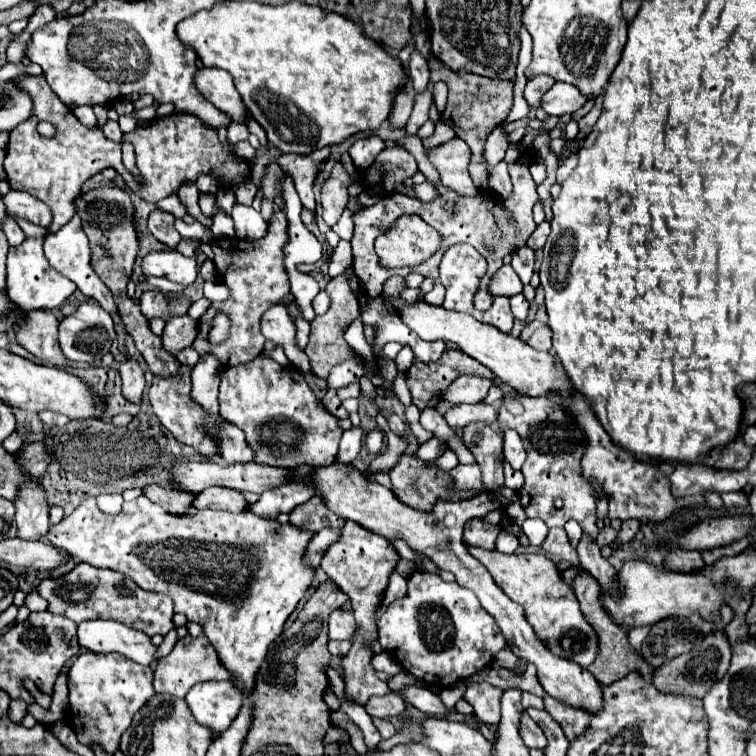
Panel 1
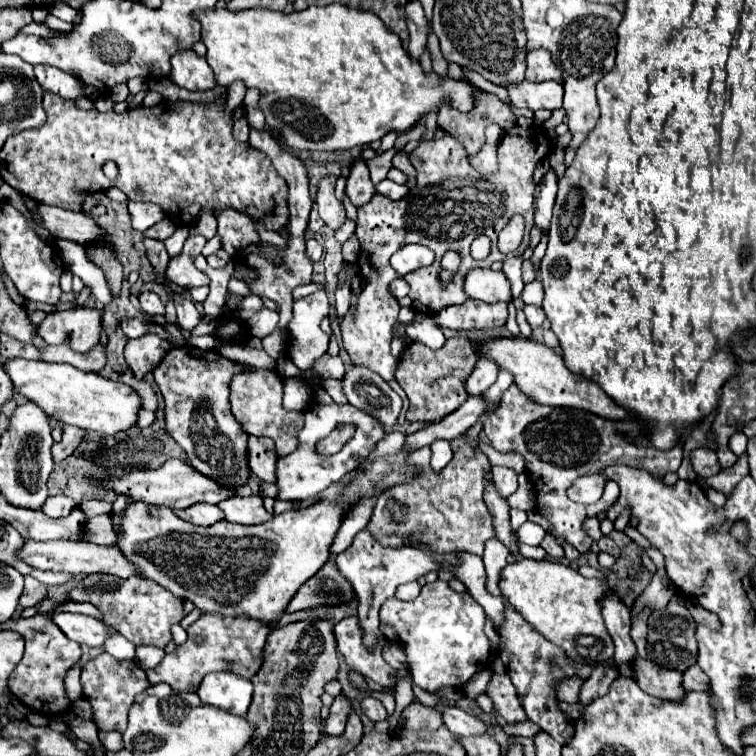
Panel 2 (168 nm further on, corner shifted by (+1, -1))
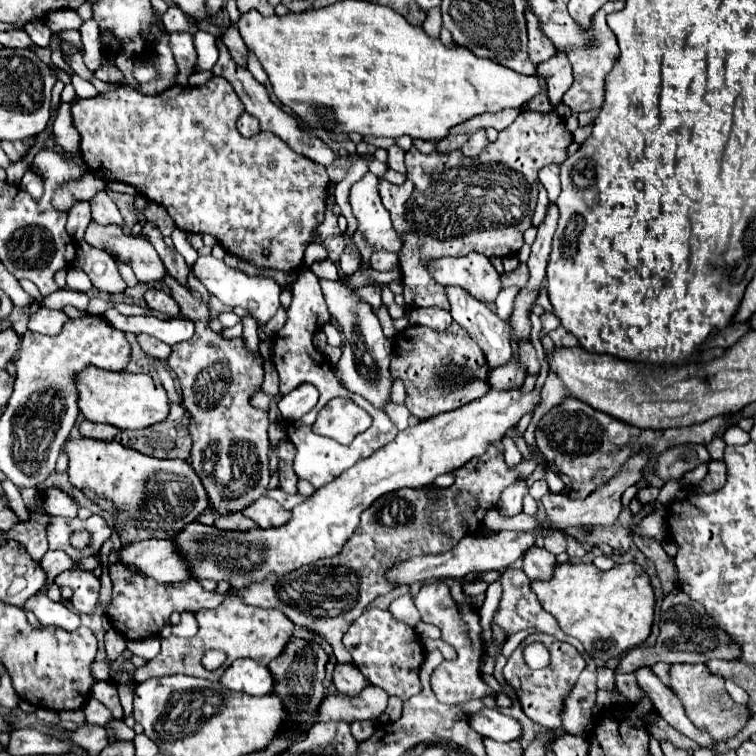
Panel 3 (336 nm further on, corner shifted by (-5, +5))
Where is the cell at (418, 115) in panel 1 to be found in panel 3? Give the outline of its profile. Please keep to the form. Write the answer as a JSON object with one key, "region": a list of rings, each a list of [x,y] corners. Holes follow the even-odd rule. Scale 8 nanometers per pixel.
{"region":[[[434,7],[434,9],[430,9],[430,13],[428,13],[428,17],[426,17],[426,21],[424,21],[424,31],[428,33],[428,35],[434,35],[434,37],[438,37],[440,35],[440,27],[442,27],[442,17],[440,17],[440,7]]]}

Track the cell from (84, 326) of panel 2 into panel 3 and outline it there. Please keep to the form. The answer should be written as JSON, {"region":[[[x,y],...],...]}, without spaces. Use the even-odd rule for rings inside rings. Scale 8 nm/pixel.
{"region":[[[40,307],[36,313],[30,315],[28,321],[28,329],[36,331],[36,333],[46,333],[46,335],[56,335],[62,325],[66,323],[66,313],[64,311],[54,311],[54,309],[46,309]]]}

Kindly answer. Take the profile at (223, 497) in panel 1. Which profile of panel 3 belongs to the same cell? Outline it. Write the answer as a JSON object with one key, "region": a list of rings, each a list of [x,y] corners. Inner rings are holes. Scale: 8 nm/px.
{"region":[[[262,497],[258,503],[254,503],[254,507],[248,507],[246,511],[242,511],[246,517],[254,519],[262,529],[268,527],[282,527],[290,521],[292,513],[286,511],[280,503],[274,503],[274,499],[266,499]]]}

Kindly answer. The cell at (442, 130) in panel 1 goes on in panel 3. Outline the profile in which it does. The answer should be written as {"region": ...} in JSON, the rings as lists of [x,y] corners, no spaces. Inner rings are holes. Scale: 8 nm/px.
{"region":[[[520,113],[516,121],[500,131],[498,141],[490,143],[478,157],[466,157],[462,151],[454,151],[450,155],[442,153],[430,153],[422,155],[416,147],[406,151],[408,155],[418,153],[416,157],[408,157],[406,169],[408,169],[408,181],[404,185],[392,185],[388,181],[380,181],[378,193],[382,199],[382,205],[390,211],[392,225],[398,229],[402,239],[406,239],[406,255],[400,259],[402,269],[402,281],[406,281],[406,305],[410,309],[418,307],[446,307],[450,309],[450,303],[446,303],[446,293],[442,287],[430,279],[430,273],[422,267],[426,259],[436,257],[462,257],[472,251],[480,251],[486,257],[506,257],[516,255],[516,251],[524,245],[522,233],[532,227],[532,215],[538,199],[538,171],[550,163],[562,163],[568,155],[568,147],[572,143],[572,133],[566,129],[562,117],[556,113]]]}

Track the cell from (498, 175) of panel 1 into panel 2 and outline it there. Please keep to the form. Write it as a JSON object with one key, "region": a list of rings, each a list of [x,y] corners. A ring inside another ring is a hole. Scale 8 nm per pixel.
{"region":[[[484,145],[476,157],[470,157],[470,165],[486,179],[494,173],[498,173],[498,155],[494,145]]]}

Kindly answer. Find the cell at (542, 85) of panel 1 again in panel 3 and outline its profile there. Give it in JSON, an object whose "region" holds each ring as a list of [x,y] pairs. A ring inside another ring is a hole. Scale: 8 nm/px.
{"region":[[[526,7],[526,23],[528,23],[528,55],[530,55],[532,63],[538,65],[538,63],[546,61],[546,57],[556,55],[554,43],[542,33],[542,25],[540,25],[538,17],[530,11],[530,7]]]}

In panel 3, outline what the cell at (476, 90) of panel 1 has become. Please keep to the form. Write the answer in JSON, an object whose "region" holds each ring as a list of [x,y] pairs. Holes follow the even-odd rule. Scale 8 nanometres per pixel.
{"region":[[[456,135],[454,139],[444,139],[436,145],[436,151],[438,153],[450,153],[450,151],[456,151],[460,149],[464,143],[468,141],[468,135]]]}

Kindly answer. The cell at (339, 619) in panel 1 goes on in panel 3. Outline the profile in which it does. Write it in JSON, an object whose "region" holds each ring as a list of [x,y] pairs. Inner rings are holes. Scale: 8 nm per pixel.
{"region":[[[366,607],[362,615],[348,627],[344,635],[344,647],[350,651],[356,667],[362,671],[370,685],[382,687],[388,695],[396,695],[402,701],[422,691],[418,675],[426,659],[424,645],[414,627],[394,619],[390,611]]]}

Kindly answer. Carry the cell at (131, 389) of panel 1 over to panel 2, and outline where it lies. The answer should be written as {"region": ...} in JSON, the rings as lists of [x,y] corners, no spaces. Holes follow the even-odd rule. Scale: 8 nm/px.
{"region":[[[142,335],[136,339],[128,339],[126,349],[124,349],[124,357],[126,363],[132,371],[132,375],[136,379],[144,379],[144,375],[152,369],[156,369],[156,365],[160,365],[160,361],[168,355],[168,341],[164,341],[158,335]]]}

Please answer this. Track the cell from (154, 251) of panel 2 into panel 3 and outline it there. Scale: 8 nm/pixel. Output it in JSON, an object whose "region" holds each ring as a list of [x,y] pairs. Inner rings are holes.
{"region":[[[164,279],[164,283],[172,289],[172,297],[180,305],[180,311],[194,323],[194,335],[186,343],[178,343],[172,347],[172,353],[168,357],[168,367],[176,373],[182,387],[182,403],[184,409],[192,413],[190,421],[190,433],[192,433],[192,469],[198,473],[206,495],[208,495],[208,507],[218,515],[230,515],[238,513],[252,503],[256,503],[268,487],[270,471],[268,471],[268,413],[264,409],[252,407],[250,399],[258,391],[258,387],[264,381],[264,369],[262,363],[250,355],[242,343],[242,339],[224,339],[220,333],[214,333],[210,325],[210,309],[208,303],[198,299],[194,293],[190,293],[190,287],[178,285],[174,279]]]}

